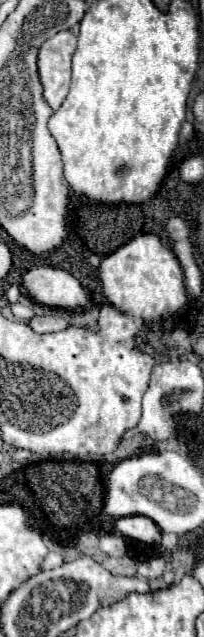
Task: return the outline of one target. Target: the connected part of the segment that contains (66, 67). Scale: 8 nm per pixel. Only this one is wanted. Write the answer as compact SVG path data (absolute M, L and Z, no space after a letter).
M71 30L49 38L39 50L39 76L45 88L45 100L53 110L63 104L71 84L71 56L77 48L77 36Z

